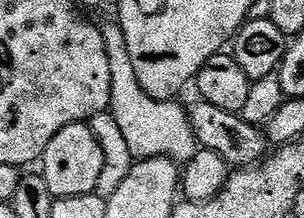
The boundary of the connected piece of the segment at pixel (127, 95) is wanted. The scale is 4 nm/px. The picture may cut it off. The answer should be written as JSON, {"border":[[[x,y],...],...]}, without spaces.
{"border":[[[119,21],[103,23],[106,56],[110,60],[110,113],[130,147],[133,159],[172,158],[177,164],[187,164],[198,149],[188,111],[179,101],[160,102],[150,97],[134,76],[134,60],[126,48],[126,36]]]}

